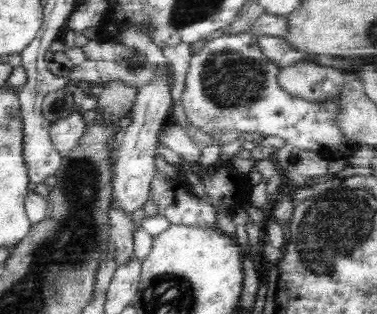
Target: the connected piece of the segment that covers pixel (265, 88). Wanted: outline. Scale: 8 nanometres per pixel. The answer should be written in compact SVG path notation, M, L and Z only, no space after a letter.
M250 31L220 36L205 42L192 55L185 75L181 107L192 125L209 134L234 128L245 135L253 132L278 135L290 145L312 149L329 158L347 158L352 154L358 145L343 136L329 120L337 100L309 103L293 98L279 88L279 71L280 67L262 53L258 38Z

